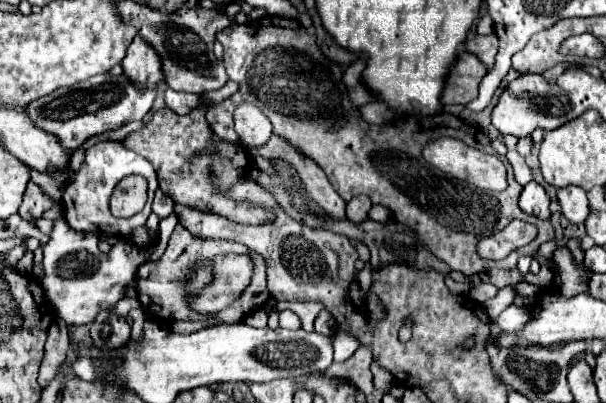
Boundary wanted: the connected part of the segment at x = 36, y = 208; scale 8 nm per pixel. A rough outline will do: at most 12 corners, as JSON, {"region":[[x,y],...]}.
{"region":[[34,182],[26,188],[20,214],[26,222],[54,206]]}

